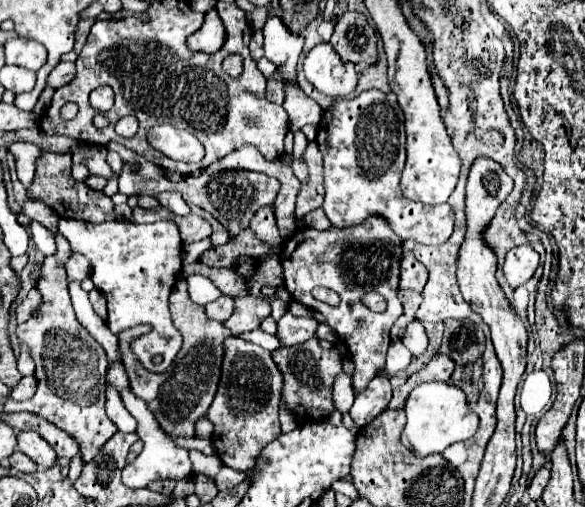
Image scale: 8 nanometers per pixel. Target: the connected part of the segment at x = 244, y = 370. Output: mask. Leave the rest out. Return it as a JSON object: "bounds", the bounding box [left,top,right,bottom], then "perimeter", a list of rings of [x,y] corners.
{"bounds":[208,336,282,472],"perimeter":[[[230,336],[224,342],[224,364],[218,394],[208,410],[208,418],[214,424],[214,448],[222,464],[246,472],[252,470],[260,450],[270,444],[280,430],[278,422],[278,404],[282,392],[282,374],[276,368],[272,354],[256,344]]]}

